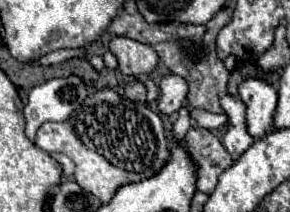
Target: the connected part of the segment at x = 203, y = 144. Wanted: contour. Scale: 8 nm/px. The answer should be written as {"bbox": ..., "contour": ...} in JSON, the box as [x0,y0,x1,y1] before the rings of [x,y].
{"bbox":[186,127,232,195],"contour":[[[192,127],[186,133],[186,153],[196,165],[196,189],[210,195],[218,175],[232,165],[232,157],[212,131],[200,127]]]}

